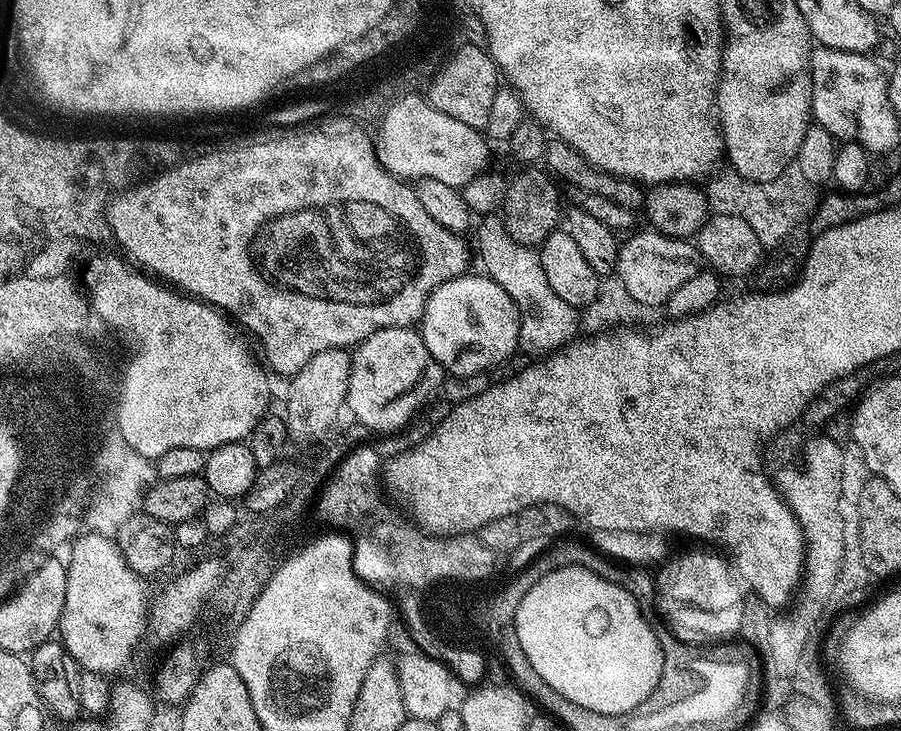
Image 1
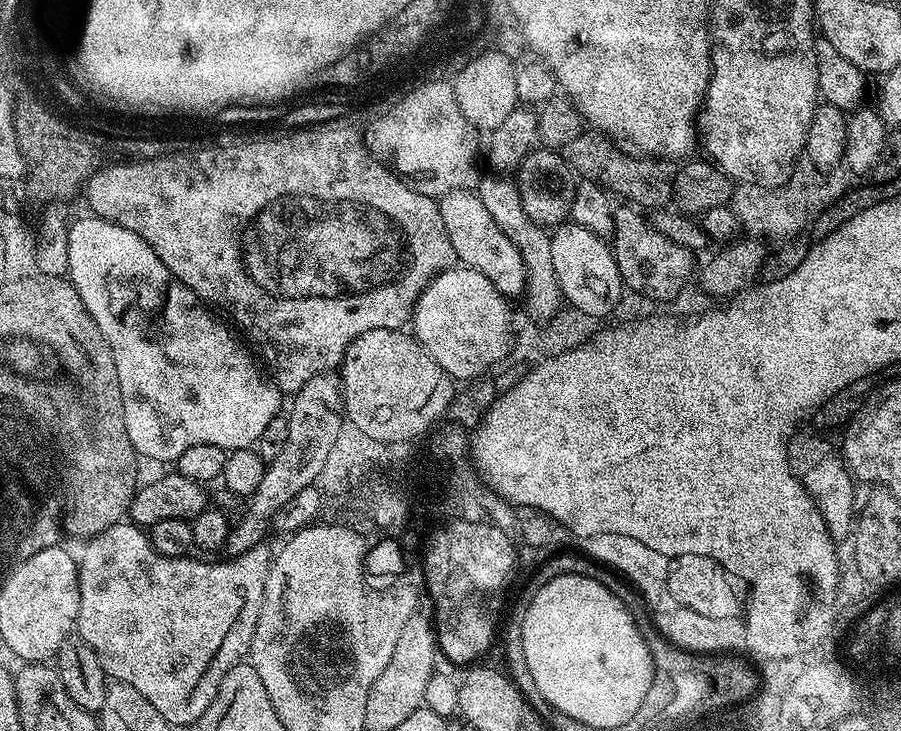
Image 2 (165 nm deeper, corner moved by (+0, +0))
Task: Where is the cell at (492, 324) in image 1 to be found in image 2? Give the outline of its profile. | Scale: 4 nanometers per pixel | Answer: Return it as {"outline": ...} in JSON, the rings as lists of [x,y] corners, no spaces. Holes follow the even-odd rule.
{"outline":[[[453,266],[432,279],[418,297],[410,328],[417,342],[453,381],[472,382],[483,377],[480,375],[487,368],[495,369],[508,352],[512,340],[512,312],[508,304],[504,295],[494,290],[490,278],[473,268]]]}

